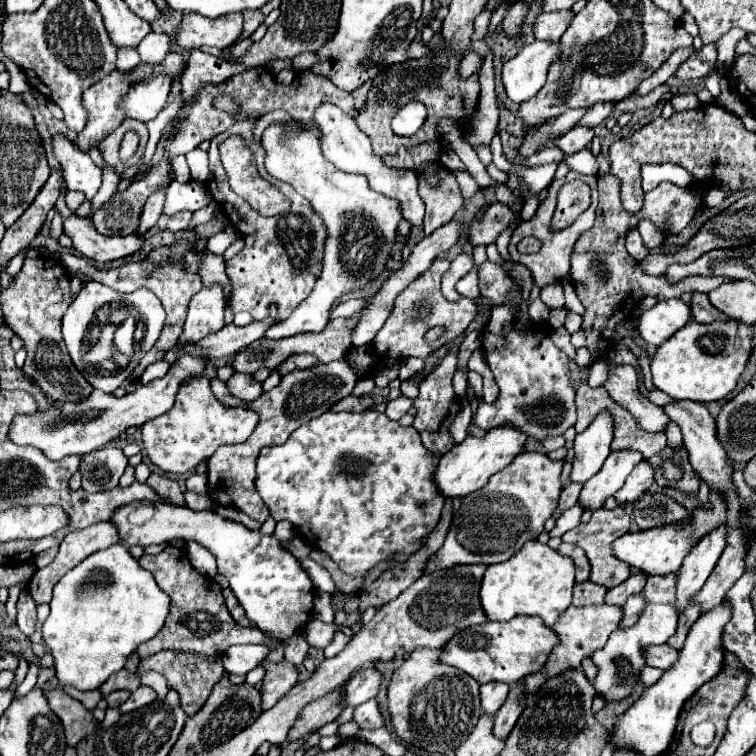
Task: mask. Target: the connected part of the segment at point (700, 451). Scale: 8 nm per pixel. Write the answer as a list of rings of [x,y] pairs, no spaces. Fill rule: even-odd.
[[[672,401],[672,403],[664,405],[662,409],[666,411],[666,415],[674,423],[678,423],[678,427],[682,431],[682,437],[684,437],[684,445],[686,445],[688,461],[690,461],[692,469],[700,473],[700,477],[708,483],[708,487],[714,487],[720,493],[726,493],[726,499],[728,499],[728,505],[730,505],[730,527],[738,525],[738,521],[740,521],[738,513],[742,509],[742,503],[740,503],[738,493],[736,493],[736,489],[734,489],[734,485],[730,481],[732,469],[730,469],[730,465],[726,465],[726,453],[718,445],[718,439],[716,439],[714,417],[708,413],[708,409],[702,403],[694,403],[694,401]]]

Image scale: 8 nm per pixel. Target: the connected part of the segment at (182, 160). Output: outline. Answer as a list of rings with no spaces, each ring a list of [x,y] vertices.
[[[177,156],[173,158],[172,166],[176,181],[180,183],[188,183],[193,180],[185,156]]]

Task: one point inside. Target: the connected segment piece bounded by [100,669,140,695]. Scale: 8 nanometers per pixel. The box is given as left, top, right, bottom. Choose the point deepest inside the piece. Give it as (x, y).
(123, 679)

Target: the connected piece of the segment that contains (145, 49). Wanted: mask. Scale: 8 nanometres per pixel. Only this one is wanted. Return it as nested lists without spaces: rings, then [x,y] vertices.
[[[148,33],[138,47],[142,63],[162,61],[166,57],[166,53],[170,51],[170,43],[172,43],[170,35],[166,35],[166,33]]]

